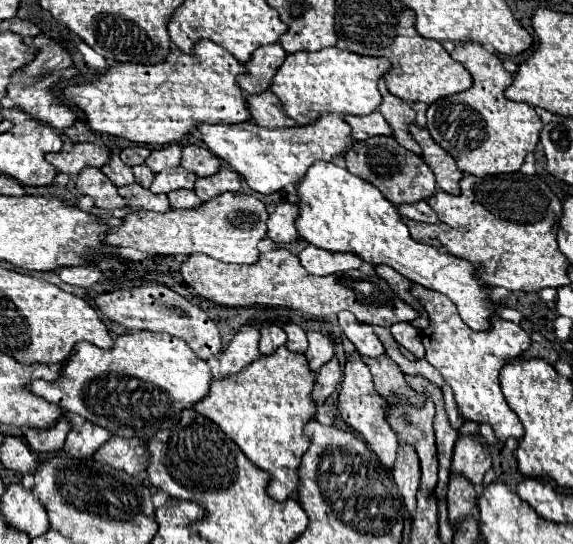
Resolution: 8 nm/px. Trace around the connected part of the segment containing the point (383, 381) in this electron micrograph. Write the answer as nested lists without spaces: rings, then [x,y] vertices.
[[[382,354],[382,356],[378,356],[378,358],[366,358],[366,356],[364,356],[362,360],[364,360],[364,364],[370,368],[374,386],[376,386],[376,390],[378,390],[382,396],[390,396],[392,392],[394,392],[394,394],[404,394],[406,398],[410,398],[412,404],[422,406],[424,396],[418,394],[418,392],[414,392],[414,390],[404,382],[402,370],[398,368],[398,364],[396,364],[390,356],[386,356],[386,354]]]

